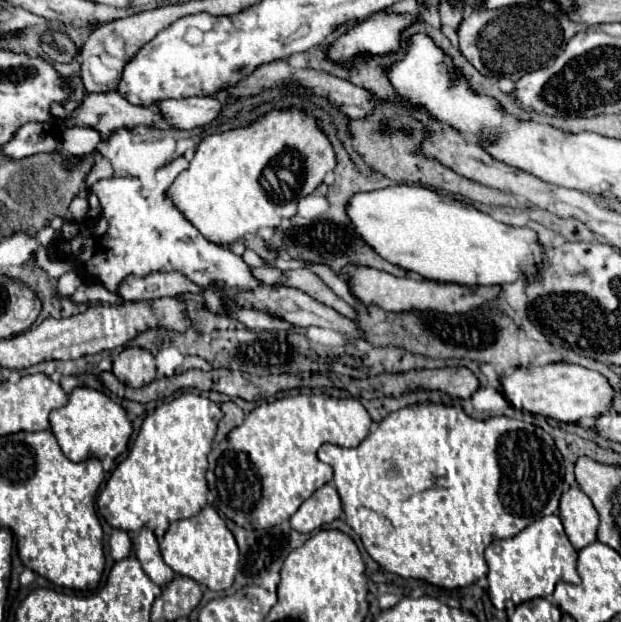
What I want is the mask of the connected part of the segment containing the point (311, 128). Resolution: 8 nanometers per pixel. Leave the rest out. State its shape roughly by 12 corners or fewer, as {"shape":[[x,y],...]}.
{"shape":[[303,109],[205,137],[169,195],[205,239],[297,213],[335,165]]}

